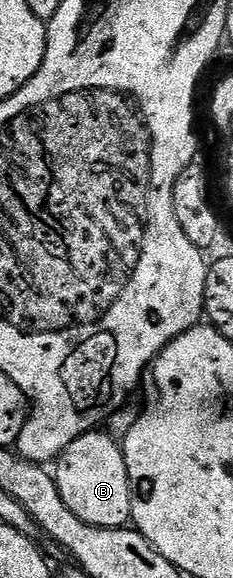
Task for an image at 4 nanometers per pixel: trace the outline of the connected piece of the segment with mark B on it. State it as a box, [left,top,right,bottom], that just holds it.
[53,429,133,527]

